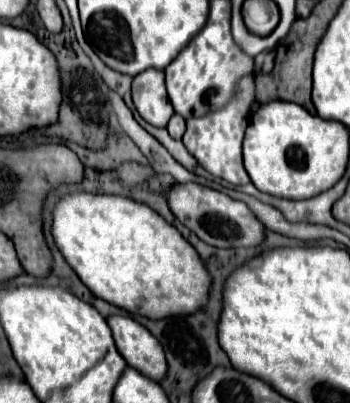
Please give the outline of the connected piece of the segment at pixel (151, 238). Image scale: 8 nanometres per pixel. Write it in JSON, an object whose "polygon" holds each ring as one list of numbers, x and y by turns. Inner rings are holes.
{"polygon":[[70,192,54,204,52,238,90,292,148,318,190,314,208,298,210,276,196,250,148,204,126,196]]}

